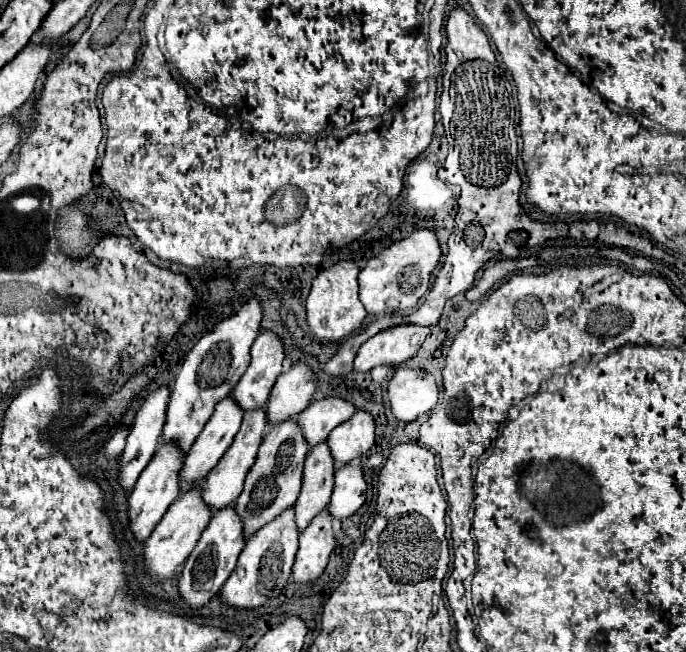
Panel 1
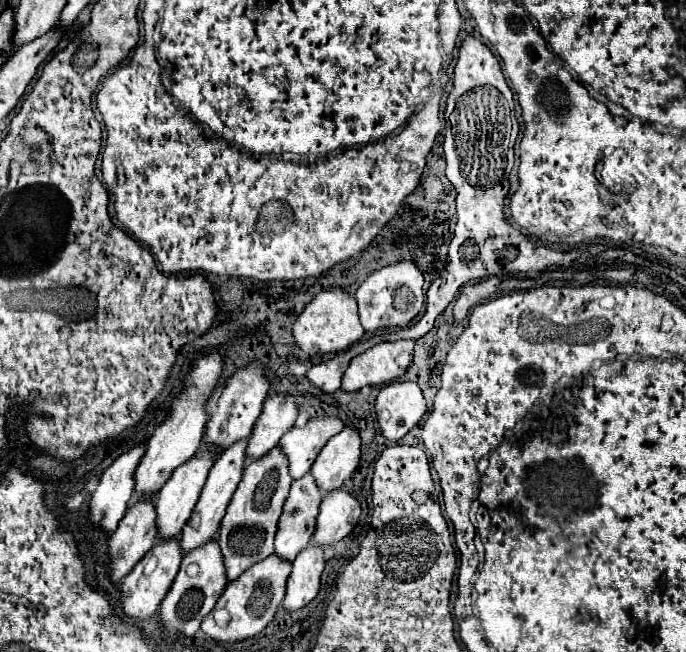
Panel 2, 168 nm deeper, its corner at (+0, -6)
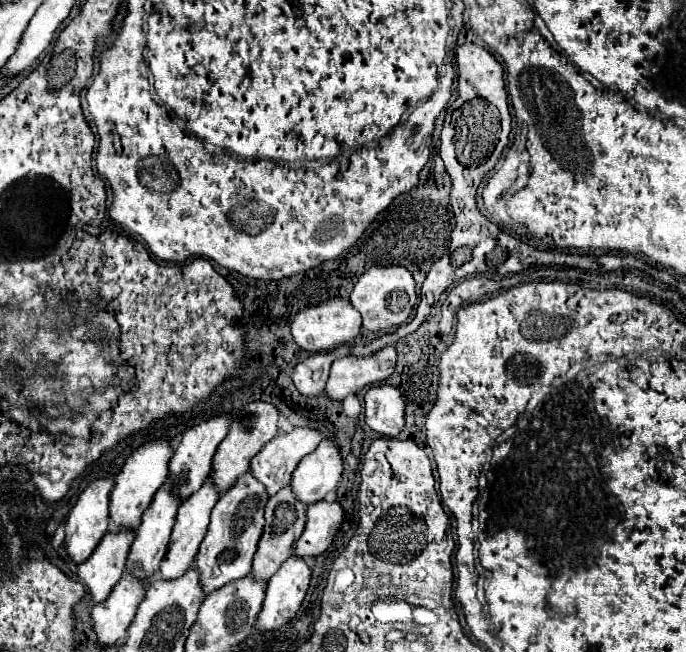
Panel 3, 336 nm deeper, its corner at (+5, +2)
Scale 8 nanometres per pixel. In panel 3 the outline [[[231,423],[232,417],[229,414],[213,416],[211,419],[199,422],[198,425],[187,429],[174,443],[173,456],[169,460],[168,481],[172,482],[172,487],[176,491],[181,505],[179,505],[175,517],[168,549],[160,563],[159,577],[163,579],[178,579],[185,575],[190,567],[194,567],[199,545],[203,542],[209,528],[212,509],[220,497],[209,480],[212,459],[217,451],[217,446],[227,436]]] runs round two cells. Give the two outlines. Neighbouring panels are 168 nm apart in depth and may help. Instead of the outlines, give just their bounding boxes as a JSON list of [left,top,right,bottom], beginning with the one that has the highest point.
[[168,414,232,502],[159,479,220,580]]

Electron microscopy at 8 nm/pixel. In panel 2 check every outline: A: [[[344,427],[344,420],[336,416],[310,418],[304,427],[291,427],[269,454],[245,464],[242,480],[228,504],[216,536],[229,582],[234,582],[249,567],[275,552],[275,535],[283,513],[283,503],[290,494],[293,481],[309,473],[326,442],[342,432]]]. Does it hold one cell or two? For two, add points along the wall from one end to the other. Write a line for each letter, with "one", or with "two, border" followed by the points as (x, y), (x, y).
A: two, border (279, 443), (288, 461), (289, 474), (294, 479)

